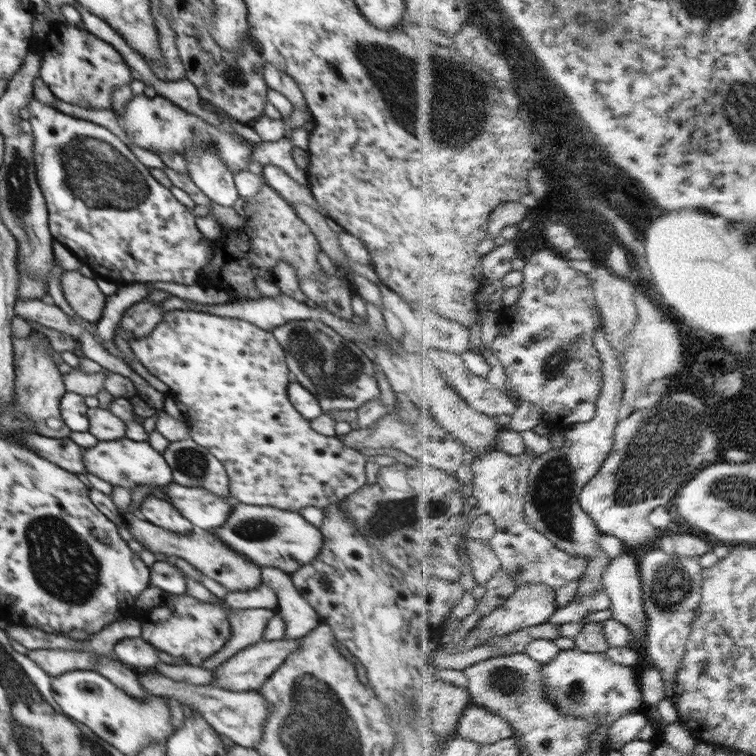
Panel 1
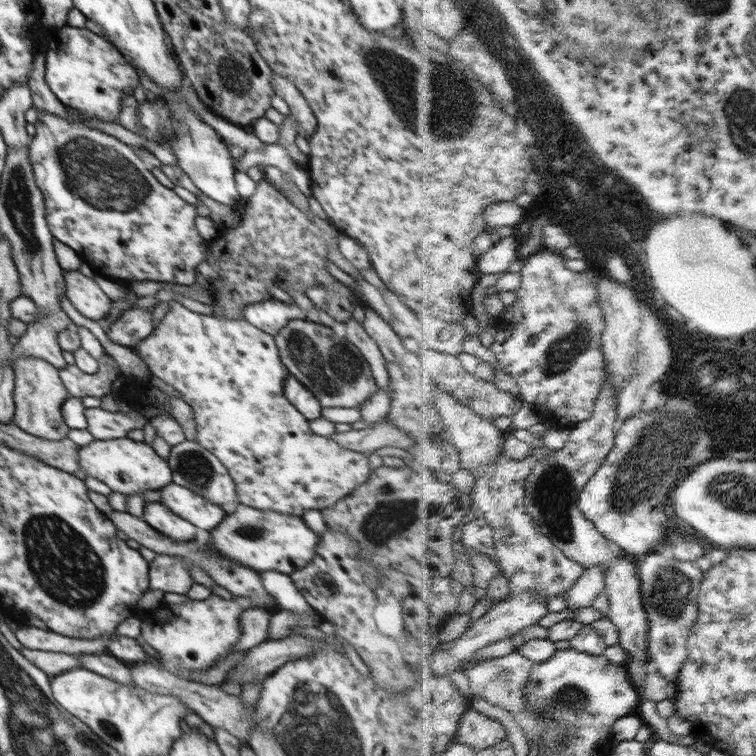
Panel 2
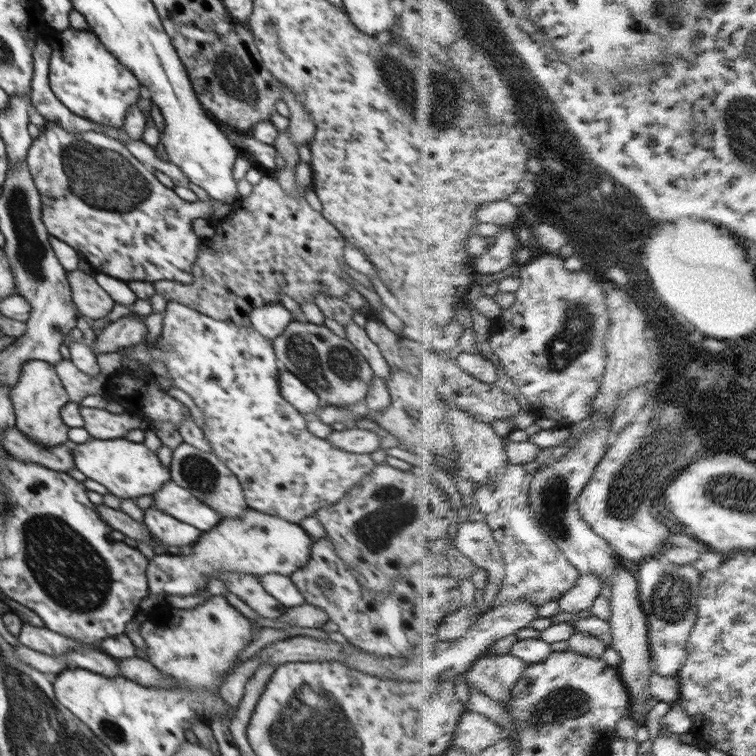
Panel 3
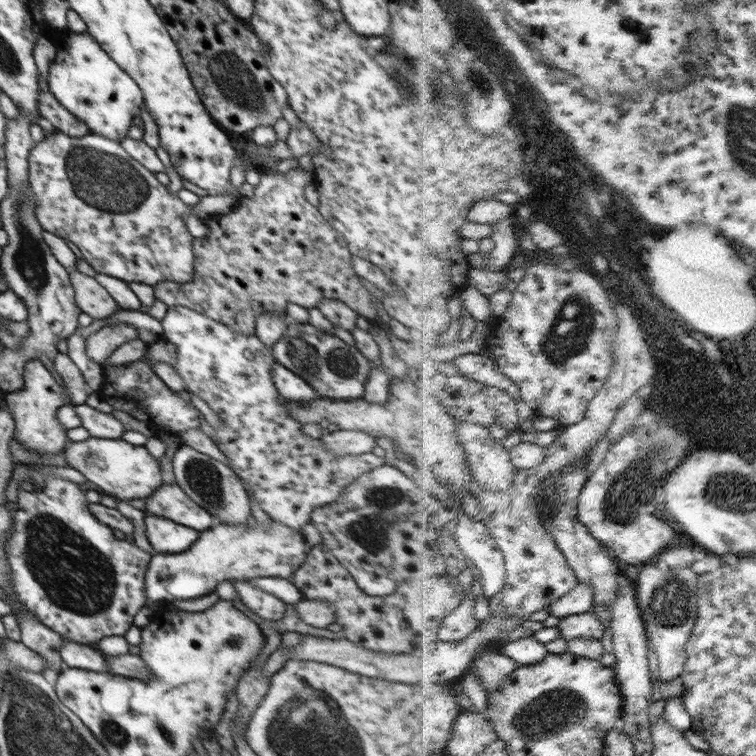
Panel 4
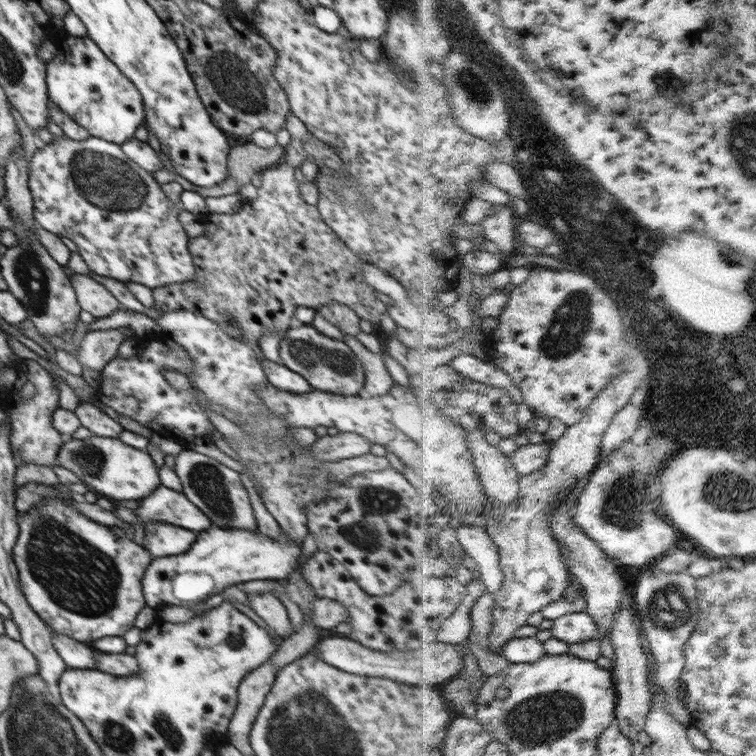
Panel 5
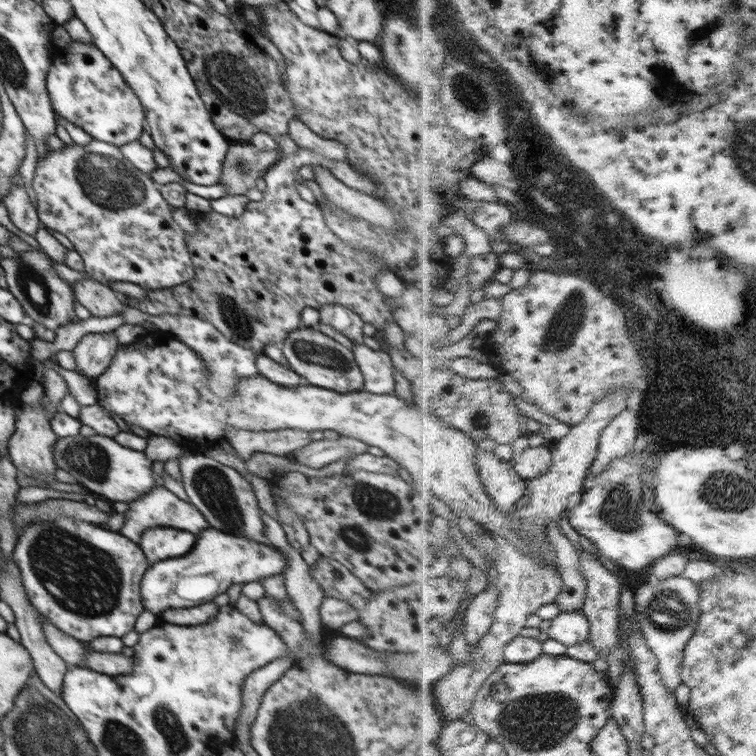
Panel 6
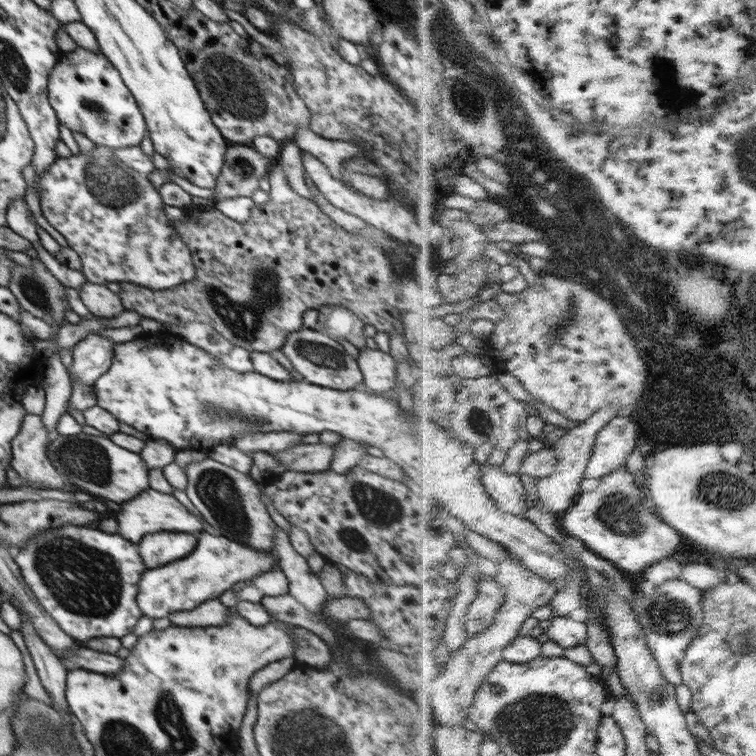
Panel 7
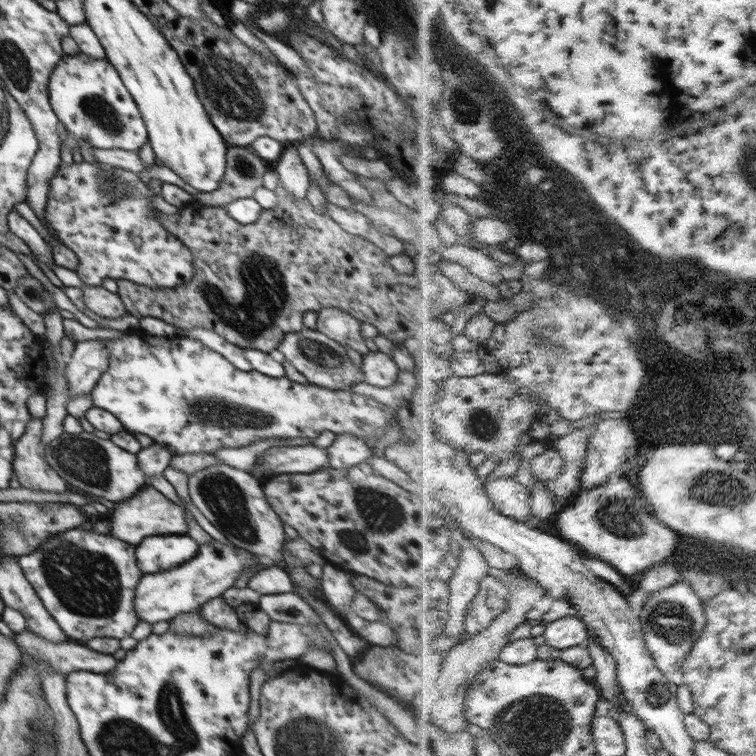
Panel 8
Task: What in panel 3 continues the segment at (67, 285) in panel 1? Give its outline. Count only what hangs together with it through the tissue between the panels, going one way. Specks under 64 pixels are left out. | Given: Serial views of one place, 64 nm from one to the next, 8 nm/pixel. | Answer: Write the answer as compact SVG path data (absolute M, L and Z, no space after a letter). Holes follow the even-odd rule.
M80 269L67 271L67 276L76 310L88 319L105 319L115 302L96 282L95 277Z

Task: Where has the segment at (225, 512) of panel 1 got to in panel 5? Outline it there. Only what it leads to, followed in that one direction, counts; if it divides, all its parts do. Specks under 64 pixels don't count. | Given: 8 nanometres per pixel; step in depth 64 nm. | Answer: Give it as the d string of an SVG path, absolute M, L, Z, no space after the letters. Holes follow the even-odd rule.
M161 485L152 495L140 500L138 512L141 524L145 522L166 522L199 534L213 527L210 518L195 506L183 493L174 492Z

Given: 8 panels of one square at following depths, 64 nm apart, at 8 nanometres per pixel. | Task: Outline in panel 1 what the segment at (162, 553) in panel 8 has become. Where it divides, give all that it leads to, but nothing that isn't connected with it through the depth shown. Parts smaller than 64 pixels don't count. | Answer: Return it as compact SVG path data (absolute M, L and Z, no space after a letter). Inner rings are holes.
M148 495L143 499L139 509L147 522L160 526L169 532L189 534L193 530L193 525L186 518L183 518L177 508L166 500Z

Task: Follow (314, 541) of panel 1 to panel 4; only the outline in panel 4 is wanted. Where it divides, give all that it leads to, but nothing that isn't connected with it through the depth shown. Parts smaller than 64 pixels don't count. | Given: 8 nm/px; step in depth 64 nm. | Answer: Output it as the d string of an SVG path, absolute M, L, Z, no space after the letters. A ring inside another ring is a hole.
M250 516L247 524L217 523L209 530L202 531L188 550L179 554L154 554L152 556L145 574L147 600L171 603L173 599L198 598L216 592L217 584L223 580L252 580L256 577L282 577L290 580L294 570L305 562L310 550L301 532L274 520L258 522L254 516Z

